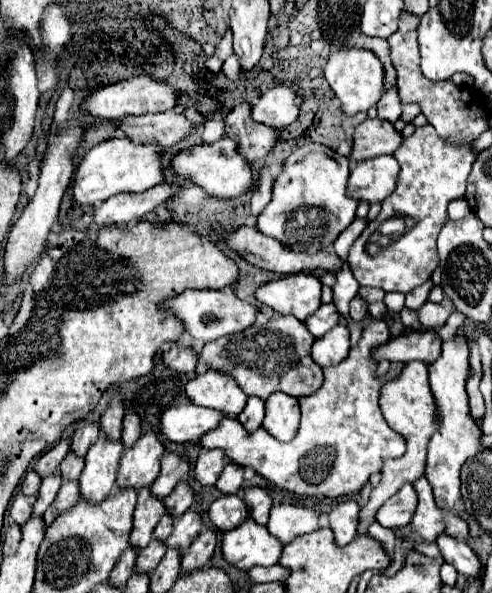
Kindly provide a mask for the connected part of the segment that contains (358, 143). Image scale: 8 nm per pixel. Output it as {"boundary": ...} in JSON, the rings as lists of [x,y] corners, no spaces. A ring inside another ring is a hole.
{"boundary":[[[365,119],[361,125],[355,127],[351,157],[361,161],[385,153],[395,153],[397,147],[401,147],[401,143],[403,143],[403,135],[393,127],[391,121]]]}

